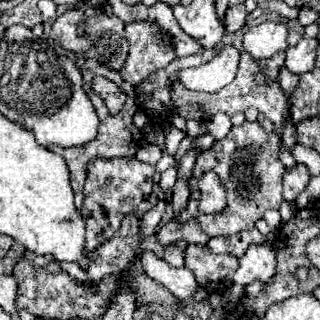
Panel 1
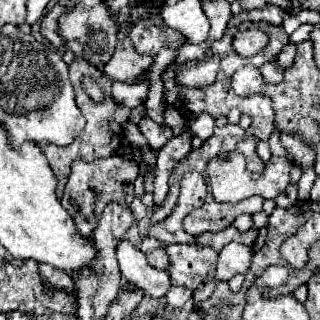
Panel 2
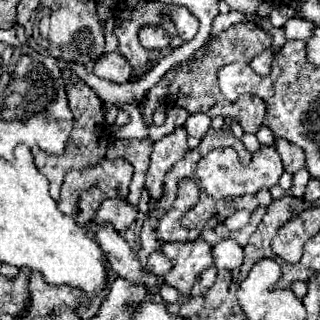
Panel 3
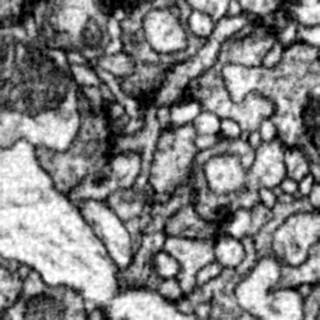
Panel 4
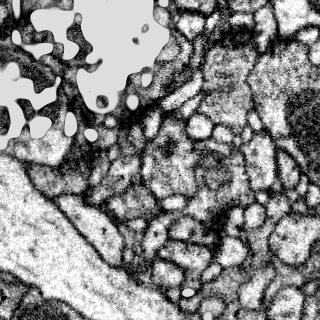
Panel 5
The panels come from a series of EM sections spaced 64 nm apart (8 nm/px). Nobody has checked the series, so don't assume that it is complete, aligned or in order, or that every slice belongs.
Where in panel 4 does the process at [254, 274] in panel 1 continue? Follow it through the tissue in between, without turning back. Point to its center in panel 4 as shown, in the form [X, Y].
[230, 251]

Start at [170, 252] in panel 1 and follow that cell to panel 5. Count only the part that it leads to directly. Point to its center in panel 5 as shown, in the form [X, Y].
[165, 273]

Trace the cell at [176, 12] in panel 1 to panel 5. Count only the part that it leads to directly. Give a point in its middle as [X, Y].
[190, 23]

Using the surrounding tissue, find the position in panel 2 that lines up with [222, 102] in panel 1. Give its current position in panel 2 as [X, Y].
[207, 103]

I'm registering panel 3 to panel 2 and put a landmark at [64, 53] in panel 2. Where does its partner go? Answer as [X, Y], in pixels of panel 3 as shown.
[55, 58]

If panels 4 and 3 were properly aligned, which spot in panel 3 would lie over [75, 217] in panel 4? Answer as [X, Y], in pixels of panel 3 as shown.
[71, 221]

